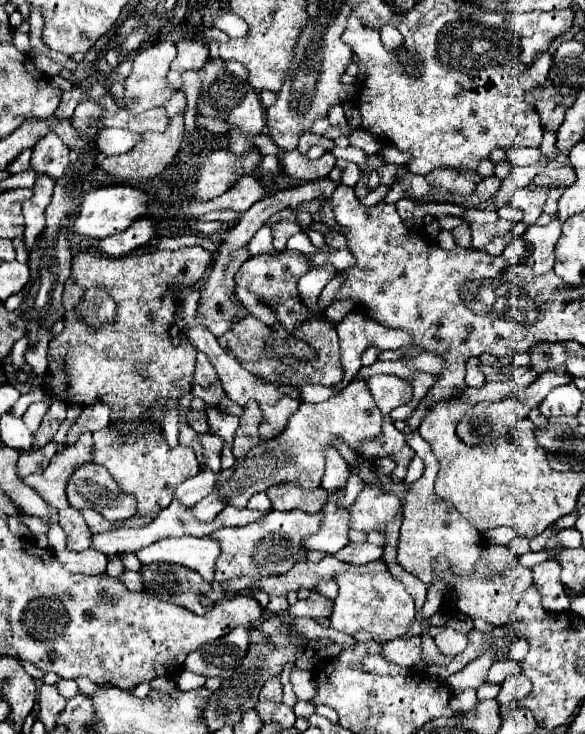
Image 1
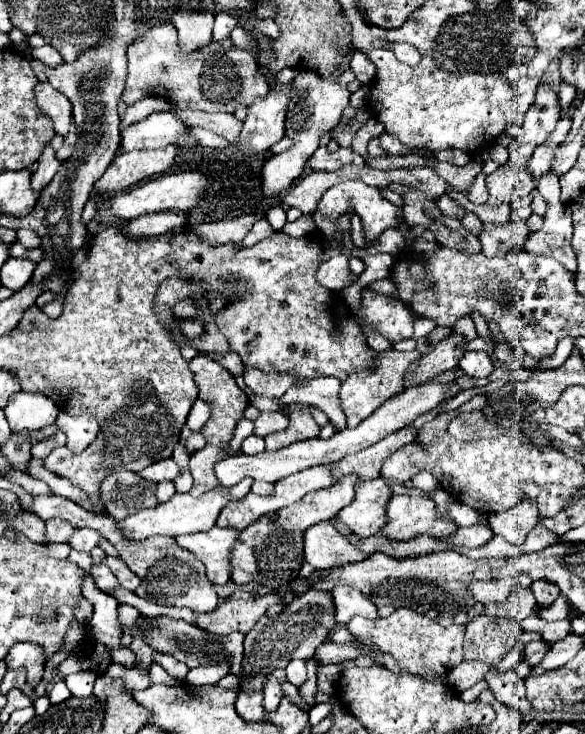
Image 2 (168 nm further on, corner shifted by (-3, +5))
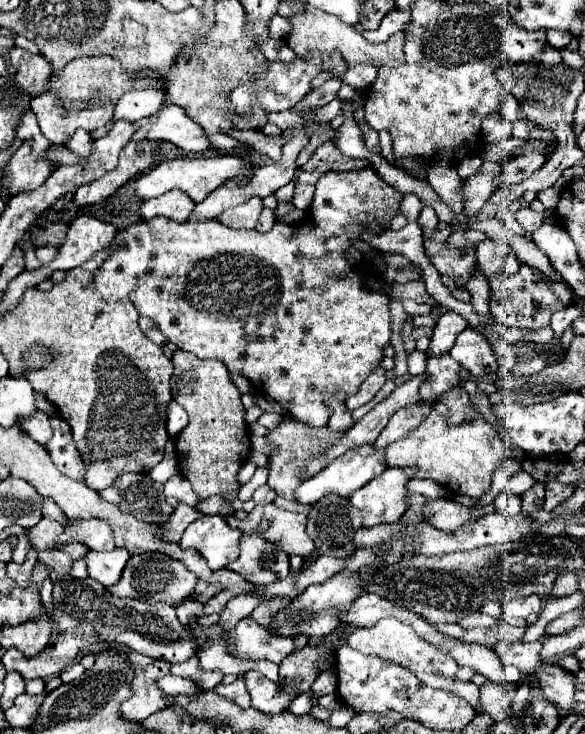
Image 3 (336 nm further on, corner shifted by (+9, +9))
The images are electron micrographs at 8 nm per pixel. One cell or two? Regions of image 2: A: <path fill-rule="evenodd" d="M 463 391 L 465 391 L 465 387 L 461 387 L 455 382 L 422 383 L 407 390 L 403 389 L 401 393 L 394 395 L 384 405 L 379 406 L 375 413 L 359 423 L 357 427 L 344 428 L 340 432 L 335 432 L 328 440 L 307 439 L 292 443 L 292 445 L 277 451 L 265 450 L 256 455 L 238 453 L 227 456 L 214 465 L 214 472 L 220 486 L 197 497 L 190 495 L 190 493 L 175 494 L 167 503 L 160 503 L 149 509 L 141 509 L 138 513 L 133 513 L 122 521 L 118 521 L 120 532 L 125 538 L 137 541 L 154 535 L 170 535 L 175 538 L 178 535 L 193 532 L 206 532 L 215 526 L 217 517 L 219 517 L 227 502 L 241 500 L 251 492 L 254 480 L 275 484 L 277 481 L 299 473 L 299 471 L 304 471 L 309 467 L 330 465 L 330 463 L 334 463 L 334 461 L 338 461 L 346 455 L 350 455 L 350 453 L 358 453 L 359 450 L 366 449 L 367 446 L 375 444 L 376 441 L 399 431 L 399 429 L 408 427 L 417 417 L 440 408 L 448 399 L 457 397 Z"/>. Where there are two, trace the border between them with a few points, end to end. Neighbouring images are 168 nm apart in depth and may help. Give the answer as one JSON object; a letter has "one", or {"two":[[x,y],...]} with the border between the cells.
{"A":{"two":[[254,479],[252,477],[245,477],[233,486],[220,486]]}}

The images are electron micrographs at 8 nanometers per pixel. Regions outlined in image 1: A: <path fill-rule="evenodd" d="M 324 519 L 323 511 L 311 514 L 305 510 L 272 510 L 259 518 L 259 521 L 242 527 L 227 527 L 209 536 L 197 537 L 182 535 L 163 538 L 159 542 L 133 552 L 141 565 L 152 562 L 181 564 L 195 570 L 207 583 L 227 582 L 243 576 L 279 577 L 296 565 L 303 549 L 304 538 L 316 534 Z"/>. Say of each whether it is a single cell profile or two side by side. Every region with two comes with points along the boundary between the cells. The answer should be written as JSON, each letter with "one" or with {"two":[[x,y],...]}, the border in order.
{"A":{"two":[[210,535],[219,544],[220,549],[214,565],[215,580]]}}

